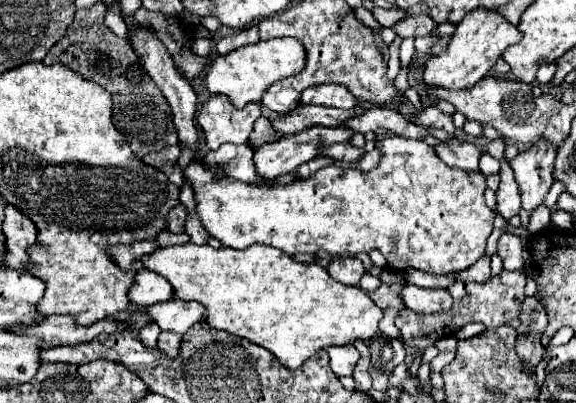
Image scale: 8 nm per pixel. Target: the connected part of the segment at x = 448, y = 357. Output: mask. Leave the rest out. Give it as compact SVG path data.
M446 351L446 353L438 353L438 357L434 357L432 359L432 363L430 363L430 369L432 369L432 373L438 373L438 371L442 371L450 361L454 359L454 351Z

